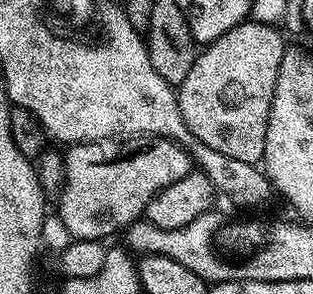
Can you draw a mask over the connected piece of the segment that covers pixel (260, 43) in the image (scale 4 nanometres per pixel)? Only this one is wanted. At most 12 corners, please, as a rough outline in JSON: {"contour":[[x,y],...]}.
{"contour":[[246,21],[176,87],[191,133],[257,165],[287,42]]}

